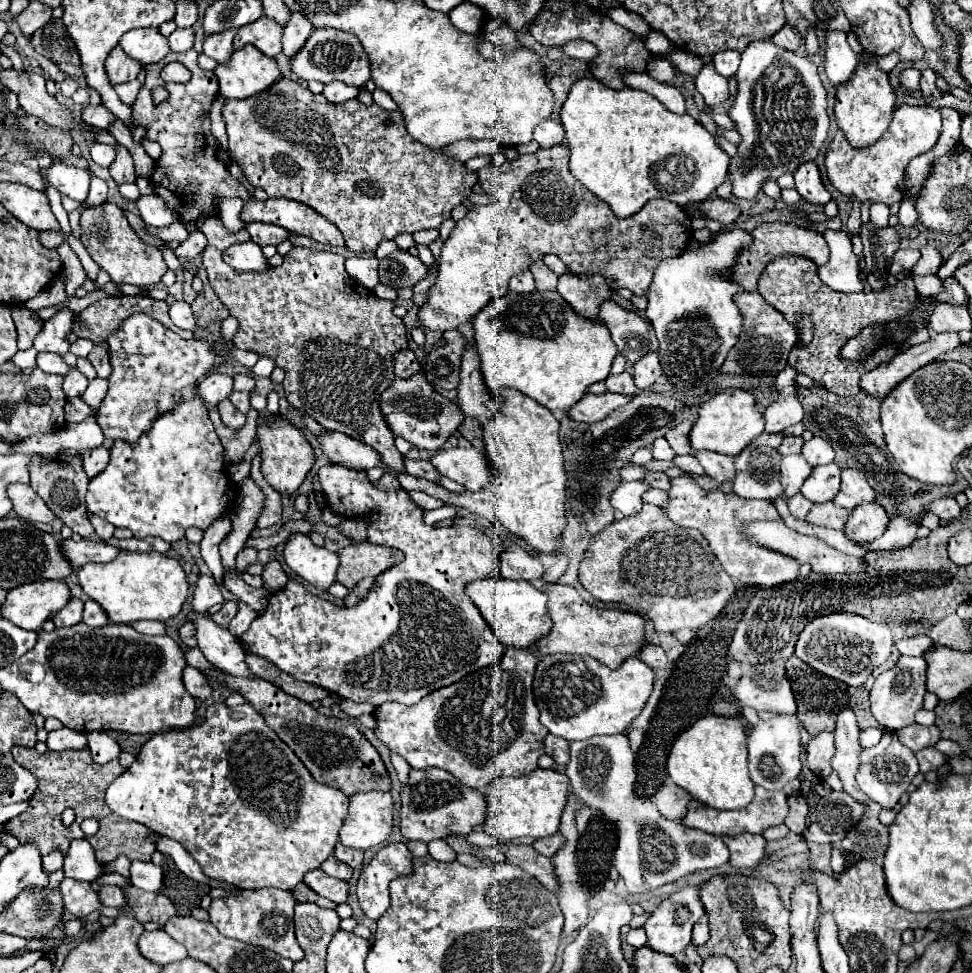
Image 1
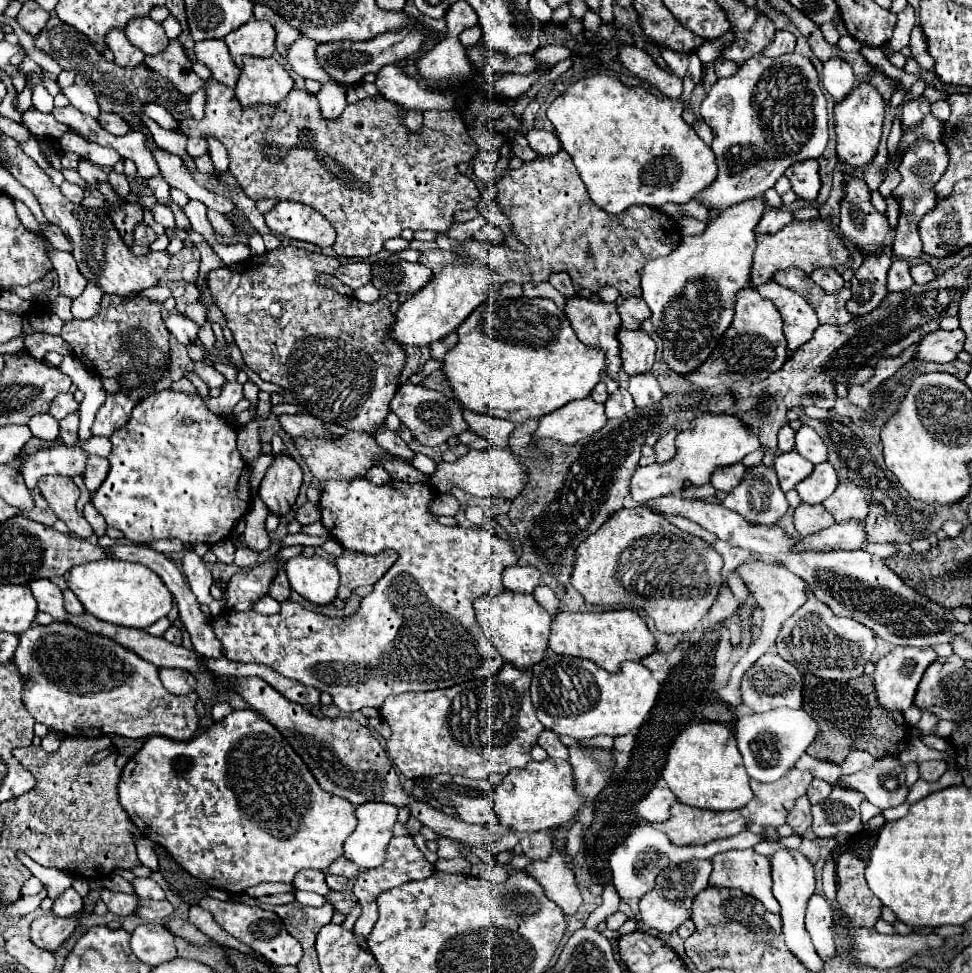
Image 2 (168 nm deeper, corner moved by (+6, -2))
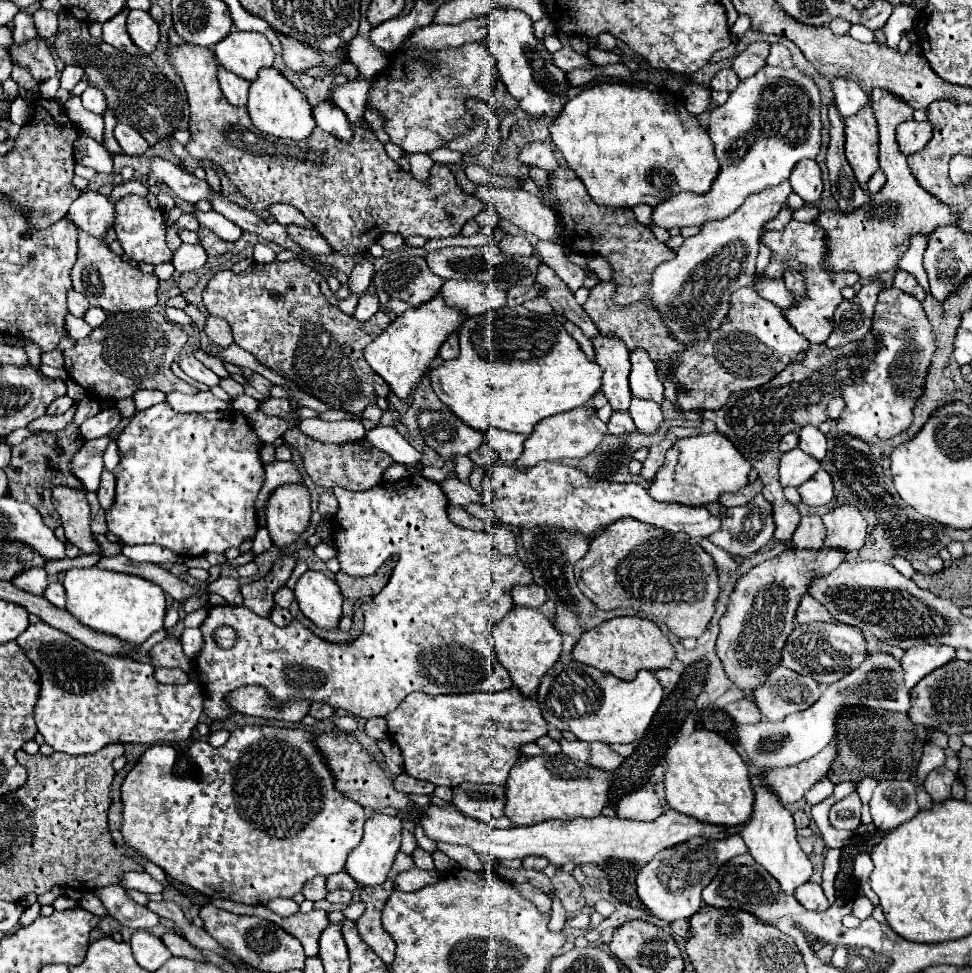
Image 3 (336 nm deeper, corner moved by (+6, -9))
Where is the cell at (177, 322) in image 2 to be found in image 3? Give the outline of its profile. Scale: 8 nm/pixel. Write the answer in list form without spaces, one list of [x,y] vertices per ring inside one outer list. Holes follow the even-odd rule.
[[[183,354],[183,356],[179,358],[179,366],[181,366],[181,370],[183,370],[187,376],[191,376],[193,380],[197,380],[197,382],[201,382],[201,384],[207,384],[209,388],[219,384],[219,376],[213,374],[213,372],[211,372],[207,366],[203,366],[199,360],[195,360],[193,354]]]

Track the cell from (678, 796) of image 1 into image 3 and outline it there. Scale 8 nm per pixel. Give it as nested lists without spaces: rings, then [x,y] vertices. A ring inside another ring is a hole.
[[[637,790],[637,792],[619,800],[615,814],[619,818],[627,818],[627,820],[651,822],[651,820],[655,820],[657,816],[663,814],[663,808],[661,808],[661,800],[655,792]]]

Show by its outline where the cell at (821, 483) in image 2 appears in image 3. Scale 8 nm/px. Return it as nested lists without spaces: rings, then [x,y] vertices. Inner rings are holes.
[[[821,468],[815,476],[811,476],[805,484],[799,486],[799,494],[801,494],[801,500],[809,506],[829,504],[833,498],[831,476]]]

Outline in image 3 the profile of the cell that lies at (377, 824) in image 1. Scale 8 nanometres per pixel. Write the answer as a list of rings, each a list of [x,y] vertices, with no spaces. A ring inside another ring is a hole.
[[[373,814],[365,822],[365,834],[361,844],[349,854],[345,872],[363,886],[377,886],[387,880],[387,874],[391,870],[391,864],[399,852],[401,846],[401,818],[399,816],[385,816],[385,814]]]

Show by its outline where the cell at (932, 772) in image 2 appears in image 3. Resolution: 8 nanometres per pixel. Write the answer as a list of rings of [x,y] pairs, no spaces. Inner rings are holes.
[[[945,766],[935,768],[929,772],[925,780],[925,790],[931,794],[933,802],[945,802],[951,798],[951,784],[955,780],[955,774],[947,770]]]

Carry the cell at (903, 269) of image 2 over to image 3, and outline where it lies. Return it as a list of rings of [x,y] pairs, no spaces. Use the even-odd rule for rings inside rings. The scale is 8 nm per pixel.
[[[895,288],[879,292],[871,332],[877,336],[877,356],[873,358],[869,372],[865,372],[857,384],[845,388],[845,410],[835,420],[841,434],[855,436],[867,444],[889,440],[911,426],[913,408],[923,396],[925,376],[937,348],[923,304]]]

